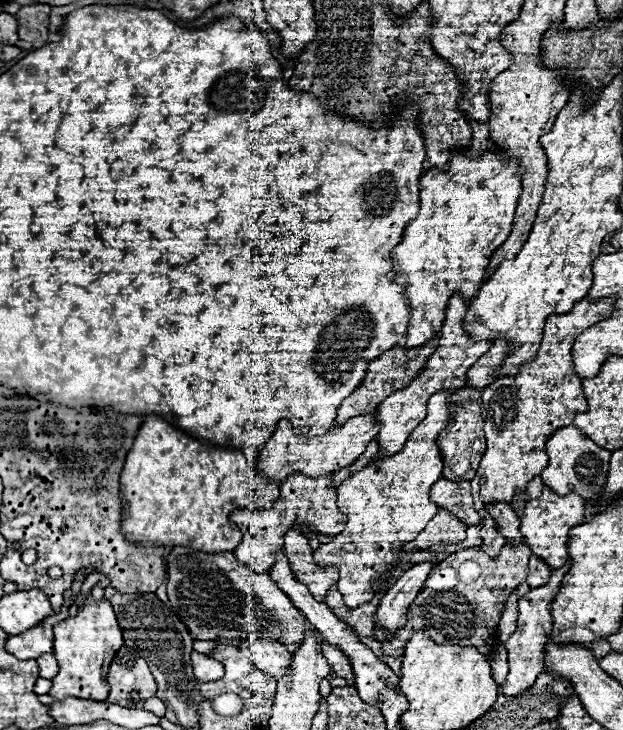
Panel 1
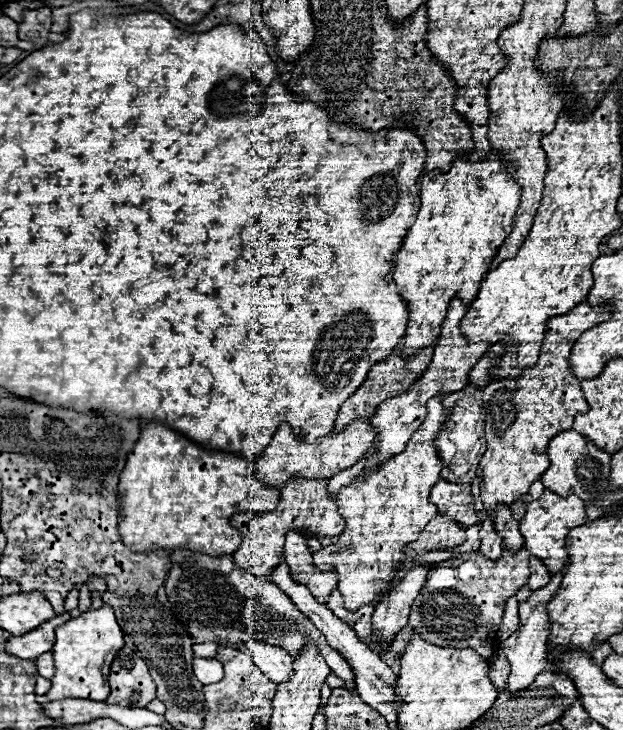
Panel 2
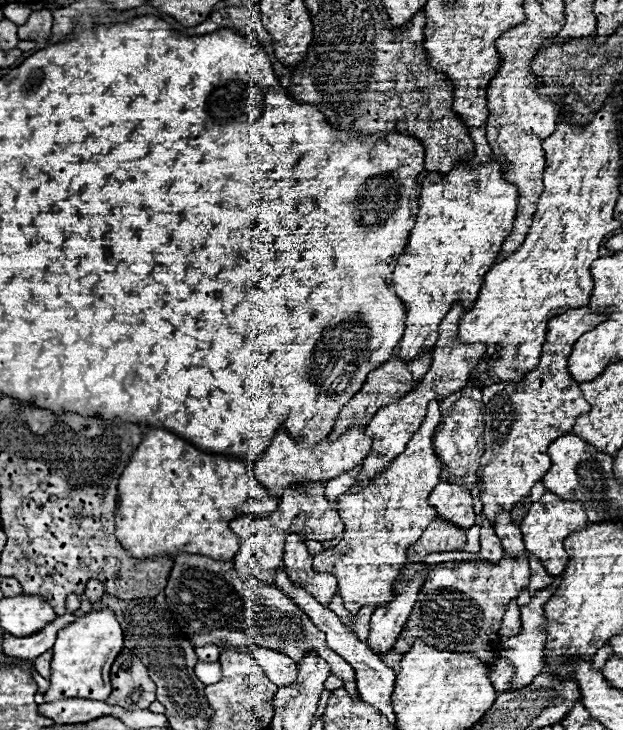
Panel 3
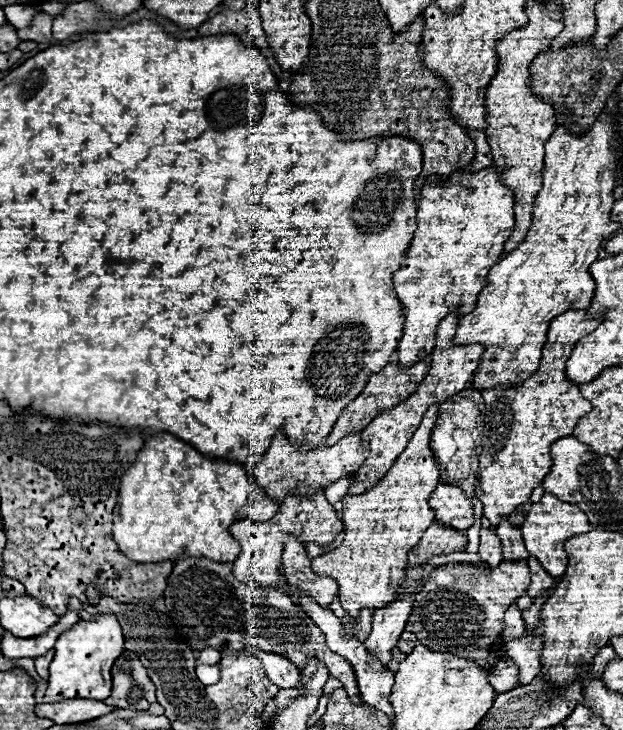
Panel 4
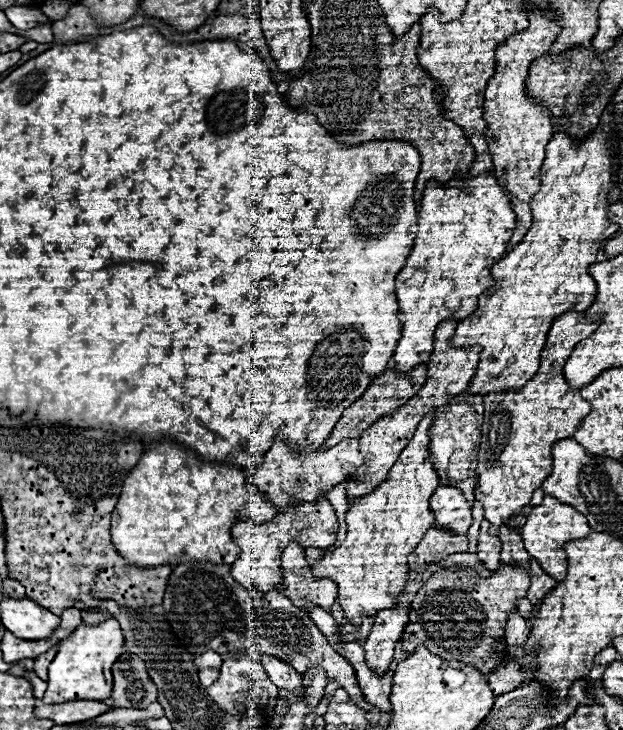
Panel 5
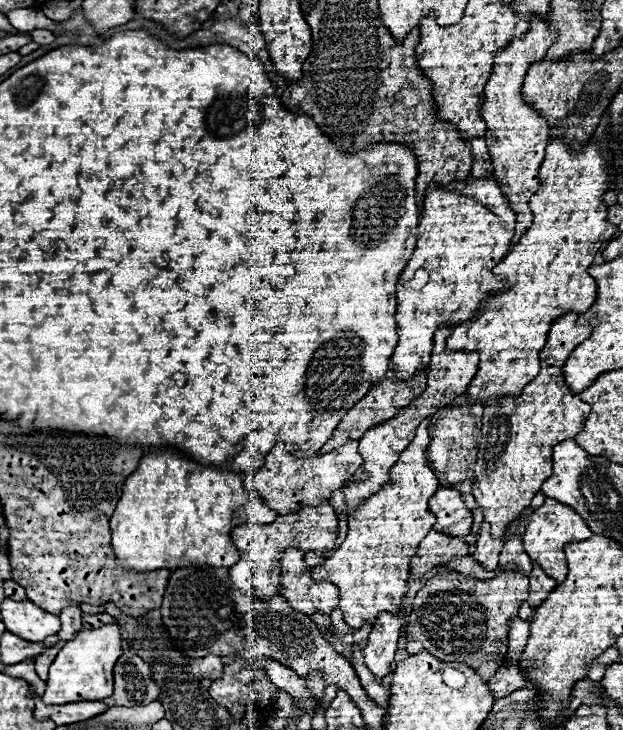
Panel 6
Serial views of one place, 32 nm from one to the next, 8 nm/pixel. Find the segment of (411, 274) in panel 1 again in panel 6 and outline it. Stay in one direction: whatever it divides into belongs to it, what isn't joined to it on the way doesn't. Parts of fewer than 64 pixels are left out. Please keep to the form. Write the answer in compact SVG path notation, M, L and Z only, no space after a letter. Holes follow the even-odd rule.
M480 178L470 182L454 182L444 188L428 188L422 208L422 218L418 224L418 242L412 258L408 260L404 272L398 278L396 286L396 322L398 322L398 346L392 354L392 372L396 380L410 380L420 368L428 370L428 360L432 352L432 338L442 326L460 326L462 322L472 320L480 308L480 300L504 288L500 276L492 270L504 256L510 252L514 236L516 214L512 212L506 196L498 188L496 180Z

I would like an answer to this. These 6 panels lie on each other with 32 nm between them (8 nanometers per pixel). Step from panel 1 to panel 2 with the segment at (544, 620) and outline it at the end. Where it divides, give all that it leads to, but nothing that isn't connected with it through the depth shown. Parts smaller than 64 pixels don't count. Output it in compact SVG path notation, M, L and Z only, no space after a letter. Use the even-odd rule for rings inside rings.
M564 570L552 576L552 582L540 590L534 590L528 598L528 602L520 604L520 628L514 636L510 636L508 640L502 642L502 654L508 658L508 662L512 664L512 672L508 678L508 688L506 692L518 692L528 688L534 678L546 668L548 660L546 660L546 640L548 640L548 614L546 614L546 604L550 602L550 598L556 594L556 590L560 588L560 580L564 576Z

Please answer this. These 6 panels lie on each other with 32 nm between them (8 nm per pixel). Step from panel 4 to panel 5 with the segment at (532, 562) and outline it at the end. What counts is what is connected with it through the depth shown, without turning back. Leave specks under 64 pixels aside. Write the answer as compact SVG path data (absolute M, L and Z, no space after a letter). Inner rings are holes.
M532 560L532 566L530 566L530 578L532 578L532 584L530 584L530 590L528 590L528 600L530 604L540 604L540 600L544 600L550 590L558 584L554 578L550 578L540 566L536 560Z

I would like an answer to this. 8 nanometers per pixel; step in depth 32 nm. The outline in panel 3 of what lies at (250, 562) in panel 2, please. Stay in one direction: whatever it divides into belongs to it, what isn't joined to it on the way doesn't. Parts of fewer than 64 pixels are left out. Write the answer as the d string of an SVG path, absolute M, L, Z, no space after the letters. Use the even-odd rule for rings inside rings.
M306 484L304 488L288 488L280 498L278 510L264 520L250 516L238 516L230 522L232 532L240 540L240 552L234 558L234 568L240 578L252 576L264 584L274 584L276 570L283 566L284 542L288 532L296 532L300 540L330 542L344 530L344 522L338 516L338 510L324 496L324 484Z

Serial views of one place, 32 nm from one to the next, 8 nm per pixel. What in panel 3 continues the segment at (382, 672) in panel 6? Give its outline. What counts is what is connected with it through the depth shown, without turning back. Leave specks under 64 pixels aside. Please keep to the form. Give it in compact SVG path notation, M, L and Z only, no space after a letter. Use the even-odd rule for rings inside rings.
M418 574L416 578L412 578L408 584L404 582L394 592L392 602L374 610L372 628L370 628L370 636L366 644L382 660L386 660L388 652L392 650L392 644L396 642L396 636L404 630L404 624L408 622L412 604L416 602L416 594L420 592L422 584L424 584L424 576Z

